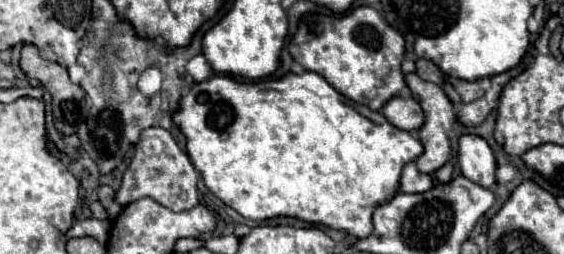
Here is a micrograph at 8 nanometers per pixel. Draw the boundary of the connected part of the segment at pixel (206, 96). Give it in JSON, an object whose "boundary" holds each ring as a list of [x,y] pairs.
{"boundary":[[[303,72],[303,74],[285,74],[283,78],[273,78],[273,80],[265,80],[265,82],[237,82],[229,76],[211,76],[209,80],[203,80],[199,84],[193,84],[193,88],[189,90],[189,94],[181,96],[179,100],[179,108],[173,112],[173,122],[181,128],[181,132],[187,138],[187,154],[193,162],[193,166],[197,168],[197,172],[201,174],[205,186],[217,196],[221,198],[227,206],[231,206],[233,210],[237,210],[241,216],[249,218],[249,220],[265,220],[265,218],[275,218],[275,216],[295,216],[303,222],[313,222],[313,224],[325,224],[337,230],[345,230],[357,238],[365,238],[371,234],[373,224],[371,224],[371,214],[377,206],[389,202],[395,194],[397,194],[397,186],[399,186],[399,176],[401,170],[407,162],[413,162],[421,152],[423,146],[419,142],[419,138],[407,130],[399,130],[395,126],[391,126],[381,112],[369,110],[361,104],[351,102],[349,98],[341,96],[335,88],[331,88],[319,74],[315,72]]]}

